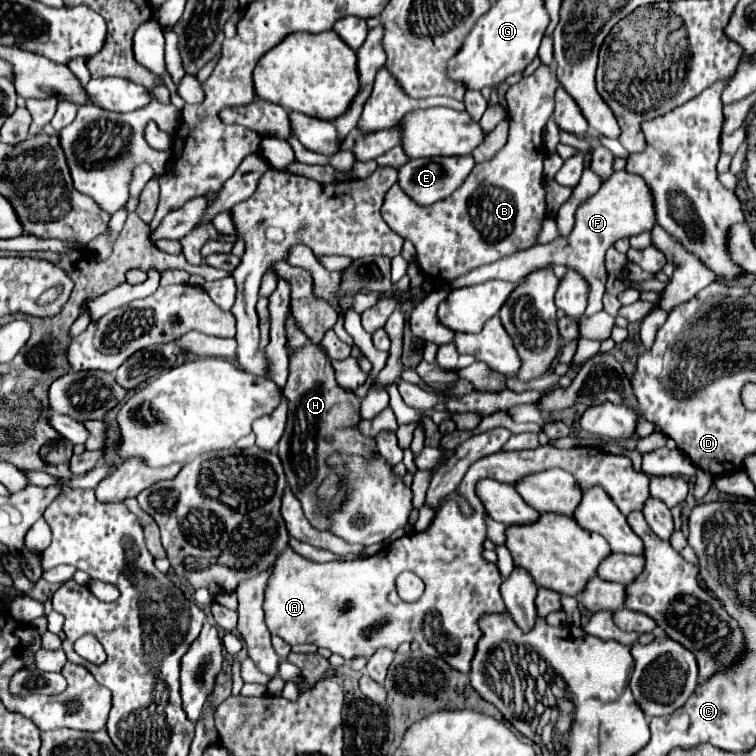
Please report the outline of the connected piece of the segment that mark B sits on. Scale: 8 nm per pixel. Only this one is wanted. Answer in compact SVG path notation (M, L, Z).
M542 64L534 74L508 88L508 142L490 162L476 164L466 184L462 184L454 196L430 206L420 206L414 204L398 184L388 190L382 216L394 232L416 246L416 262L434 282L452 282L482 264L492 264L516 250L538 244L542 220L546 218L542 128L554 112L554 92L558 86L560 82L554 70Z

